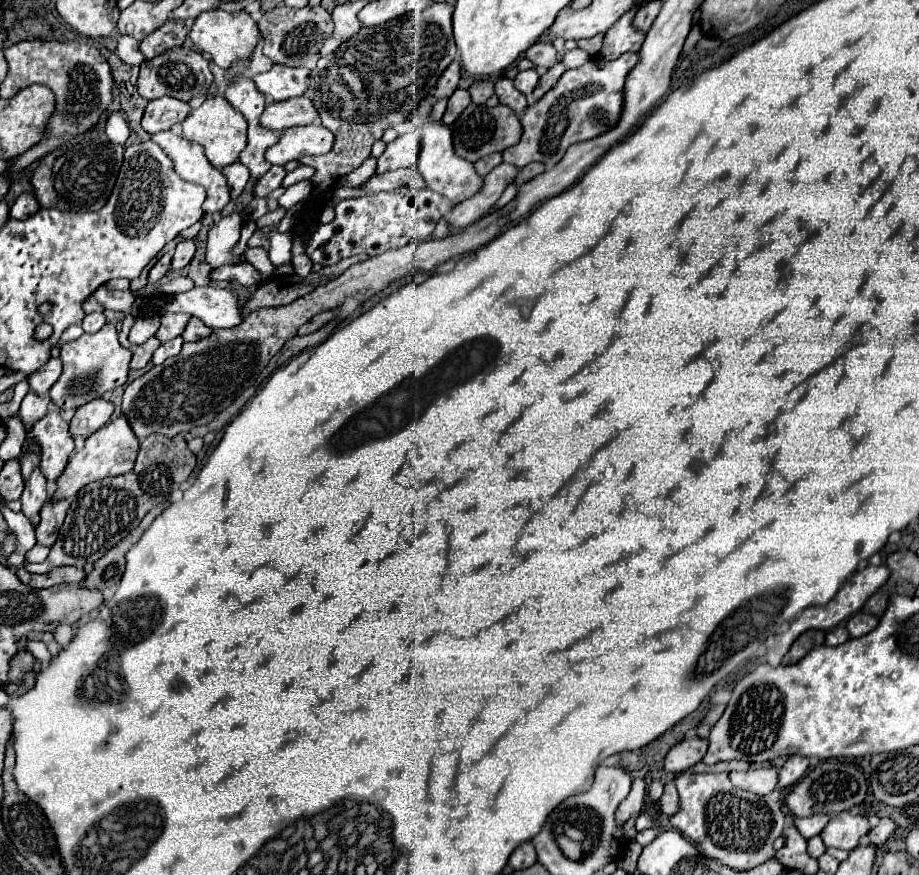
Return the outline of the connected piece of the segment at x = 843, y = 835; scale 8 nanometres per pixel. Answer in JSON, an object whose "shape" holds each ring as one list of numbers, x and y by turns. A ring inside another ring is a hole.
{"shape":[[845,811,831,817,829,825,821,831,821,839,827,847,851,851,857,847,859,837,863,837,869,829,869,821,863,815,851,815]]}

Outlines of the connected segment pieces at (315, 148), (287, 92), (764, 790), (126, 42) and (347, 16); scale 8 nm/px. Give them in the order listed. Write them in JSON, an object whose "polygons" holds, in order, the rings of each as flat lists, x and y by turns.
{"polygons":[[[323,125,289,127,281,139,265,151,265,159,271,165,285,165,305,155,323,155,333,147,333,133]],[[273,65,269,71,255,75,253,81,269,101,285,101,291,97,301,97,309,83,307,67,285,67]],[[749,769,745,773,729,773,729,779,735,787,757,793,757,795,767,795,775,789,777,785,777,769]],[[127,35,119,37,117,45,117,55,127,63,127,65,141,65,145,61,143,53,139,51,139,43,135,39,129,39]],[[347,1,347,3,339,3,333,9,333,23,335,23,335,31,333,35,325,41,325,45,321,47,321,55,329,55,333,53,343,41,347,41,353,33,357,33,361,29,361,23,357,21,357,13,367,5,367,1]]]}

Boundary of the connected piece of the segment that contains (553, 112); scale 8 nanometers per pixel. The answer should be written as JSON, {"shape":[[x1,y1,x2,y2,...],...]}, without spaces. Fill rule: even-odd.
{"shape":[[625,53,619,59,609,61,605,67,597,67,593,61,587,61,583,67,567,69,541,101,527,107,521,117,523,137,515,147,503,151,503,161,519,169,531,161,541,161,545,167,553,167,561,161,569,145,593,139,615,127,623,105,625,75,633,69,637,59,637,53]]}

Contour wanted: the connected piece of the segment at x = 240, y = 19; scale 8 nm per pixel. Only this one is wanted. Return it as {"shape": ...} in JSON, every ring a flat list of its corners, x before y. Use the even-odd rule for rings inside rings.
{"shape":[[211,9,211,11,201,13,195,19,189,37,199,51,211,55,213,63,227,69,233,61,239,61,241,57,251,57,251,53,255,51,255,47,259,43,259,29,247,11,225,13,221,9]]}

